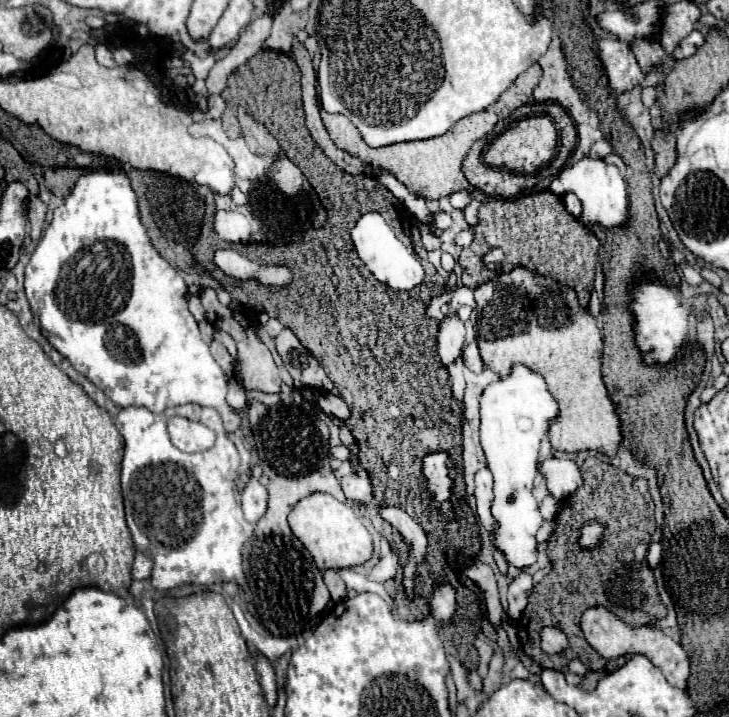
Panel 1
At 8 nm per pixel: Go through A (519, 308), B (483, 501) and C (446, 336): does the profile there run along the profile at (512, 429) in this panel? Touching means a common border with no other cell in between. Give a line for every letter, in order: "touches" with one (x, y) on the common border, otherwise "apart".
A: touches (546, 387)
B: touches (492, 498)
C: apart

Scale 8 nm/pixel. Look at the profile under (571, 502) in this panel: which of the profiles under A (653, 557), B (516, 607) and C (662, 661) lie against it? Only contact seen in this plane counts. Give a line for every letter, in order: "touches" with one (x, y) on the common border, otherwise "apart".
A: touches (645, 557)
B: touches (526, 604)
C: touches (610, 611)

